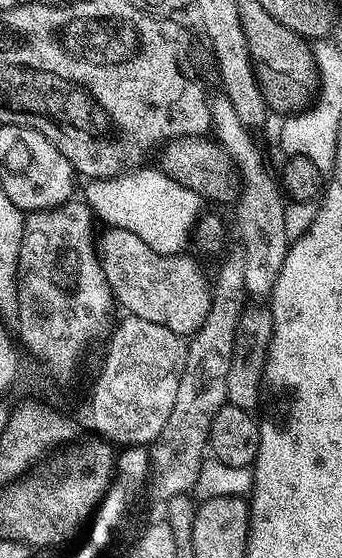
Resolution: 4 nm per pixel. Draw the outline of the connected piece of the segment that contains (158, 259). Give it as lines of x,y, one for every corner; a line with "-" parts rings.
112,226
106,227
103,232
102,235
98,235
95,249
116,305
125,309
130,317
150,321
151,324
160,324
184,338
198,331
209,312
211,288
208,279
205,280
194,260
187,257
187,254
159,254
127,229

